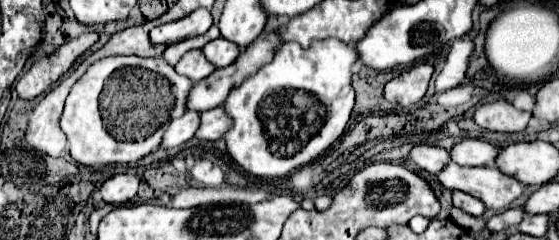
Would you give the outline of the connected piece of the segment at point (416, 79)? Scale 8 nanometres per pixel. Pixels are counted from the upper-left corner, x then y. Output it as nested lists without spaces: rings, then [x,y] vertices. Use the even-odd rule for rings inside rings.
[[[419,63],[411,69],[405,69],[385,85],[383,97],[389,103],[397,103],[403,107],[419,103],[427,91],[431,75],[433,75],[433,67],[429,63]]]

